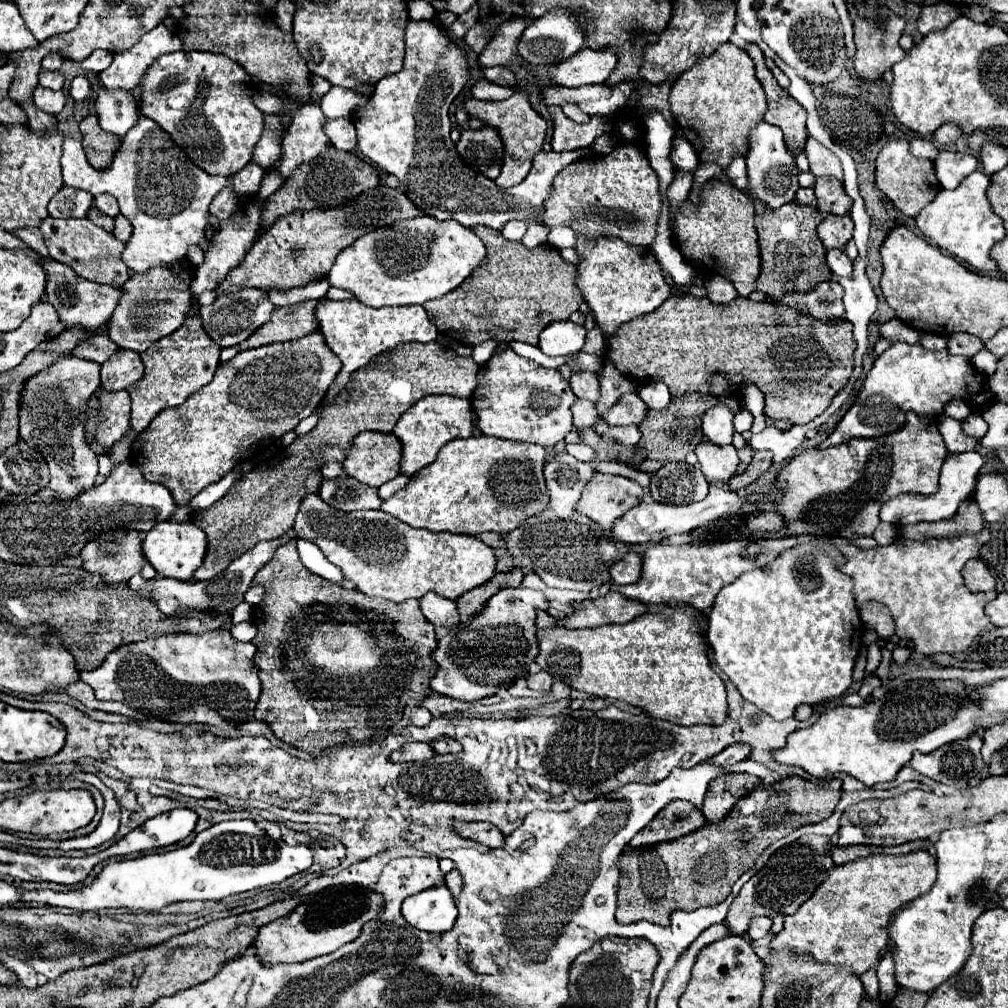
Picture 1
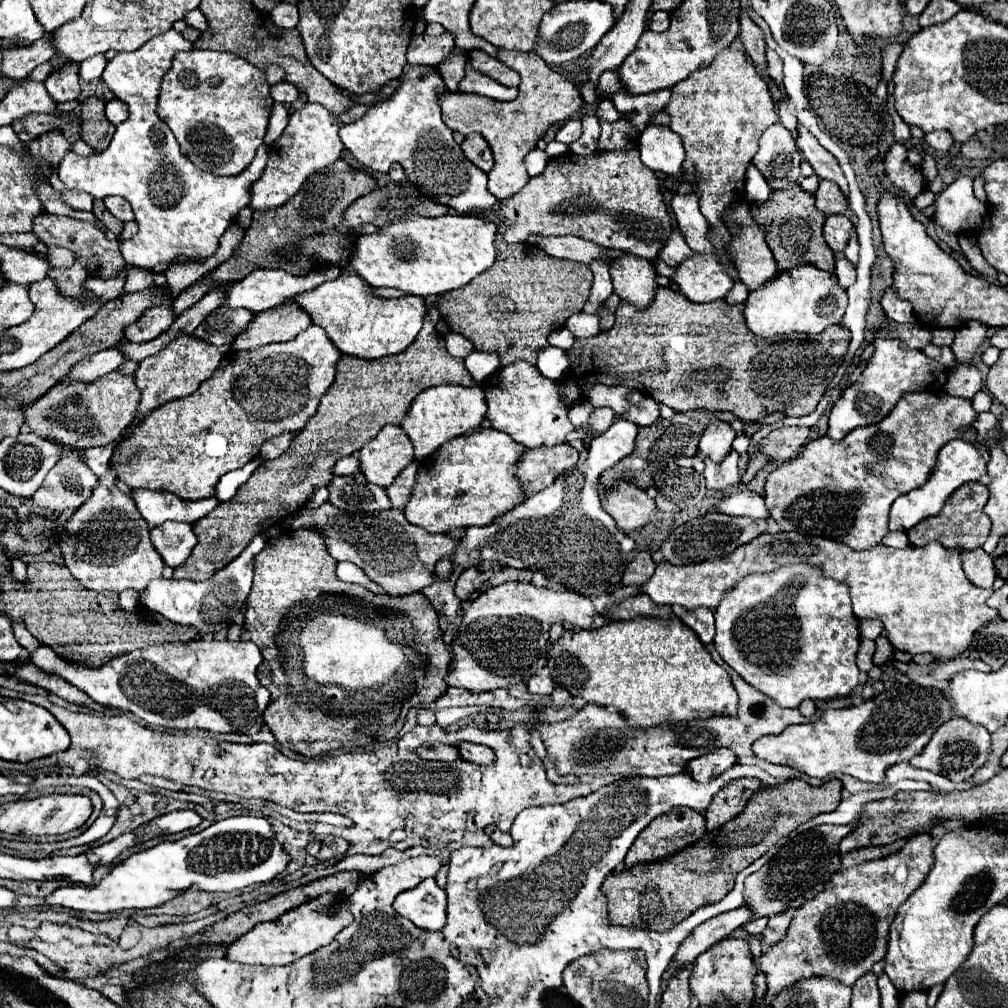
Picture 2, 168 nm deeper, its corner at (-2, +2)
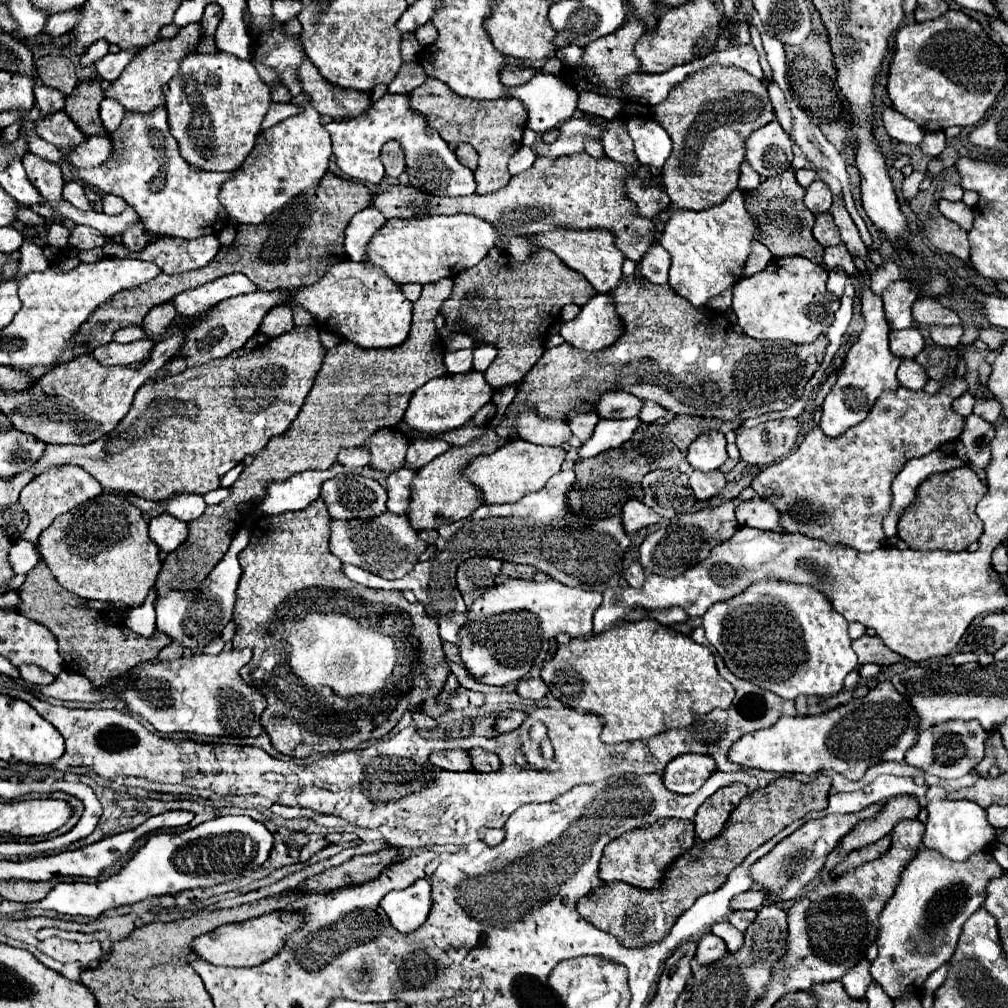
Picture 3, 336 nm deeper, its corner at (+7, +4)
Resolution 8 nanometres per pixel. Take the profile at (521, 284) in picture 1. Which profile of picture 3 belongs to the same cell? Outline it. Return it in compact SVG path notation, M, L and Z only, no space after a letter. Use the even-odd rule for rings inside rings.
M548 250L536 252L522 266L502 266L500 262L510 262L510 254L502 252L498 260L486 256L478 266L460 272L460 276L454 278L452 296L444 300L440 308L444 318L460 320L458 330L468 334L474 344L490 344L498 350L494 362L484 372L484 378L492 388L518 384L540 360L548 328L560 320L560 310L566 304L584 306L596 296L596 290L580 272L568 268ZM468 294L476 294L476 298L468 300Z

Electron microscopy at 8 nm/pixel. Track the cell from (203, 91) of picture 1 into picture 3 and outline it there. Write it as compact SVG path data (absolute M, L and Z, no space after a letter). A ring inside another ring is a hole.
M224 52L188 54L180 72L164 86L164 98L168 126L182 158L206 172L232 172L242 166L272 102L270 86L260 80L254 64Z

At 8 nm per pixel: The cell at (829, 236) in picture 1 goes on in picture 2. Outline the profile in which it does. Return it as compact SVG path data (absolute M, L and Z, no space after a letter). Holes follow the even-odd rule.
M843 214L827 216L825 226L823 226L823 236L825 236L825 242L835 252L843 252L845 250L851 232L853 232L853 224L851 224L851 220L847 216L843 216Z

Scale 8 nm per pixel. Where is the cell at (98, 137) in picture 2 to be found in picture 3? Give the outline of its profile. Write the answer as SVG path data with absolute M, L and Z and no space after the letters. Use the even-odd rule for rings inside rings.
M82 82L74 88L70 96L66 96L64 112L78 124L84 136L106 136L102 120L98 116L98 106L104 98L100 82Z

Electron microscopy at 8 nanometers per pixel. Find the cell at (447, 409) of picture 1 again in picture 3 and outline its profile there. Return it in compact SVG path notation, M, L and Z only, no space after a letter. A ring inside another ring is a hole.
M476 370L470 374L448 374L442 378L434 378L412 394L410 406L402 422L410 426L412 438L446 434L462 428L486 402L492 400L492 394L494 394L494 388L484 380L484 374Z

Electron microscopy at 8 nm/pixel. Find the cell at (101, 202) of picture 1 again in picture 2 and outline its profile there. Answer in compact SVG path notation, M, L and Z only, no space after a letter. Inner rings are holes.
M109 196L109 198L105 198L105 206L107 206L107 210L109 210L115 218L119 218L119 220L123 220L123 222L133 220L131 204L129 204L125 198L121 198L121 196Z

